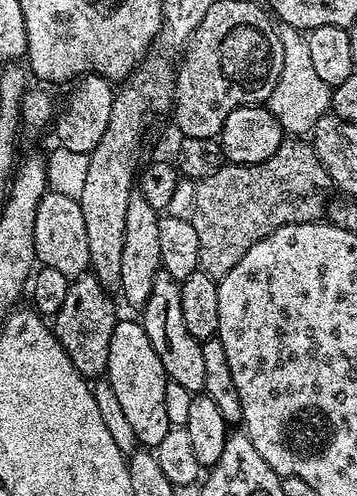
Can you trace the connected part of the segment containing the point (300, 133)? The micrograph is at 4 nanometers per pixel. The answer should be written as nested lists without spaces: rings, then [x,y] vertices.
[[[279,23],[277,30],[280,46],[284,46],[284,66],[280,66],[280,78],[276,80],[276,90],[272,90],[268,107],[276,122],[280,122],[283,133],[302,138],[313,133],[316,122],[331,111],[332,89],[328,82],[320,82],[316,74],[306,36],[299,29],[284,23]]]

